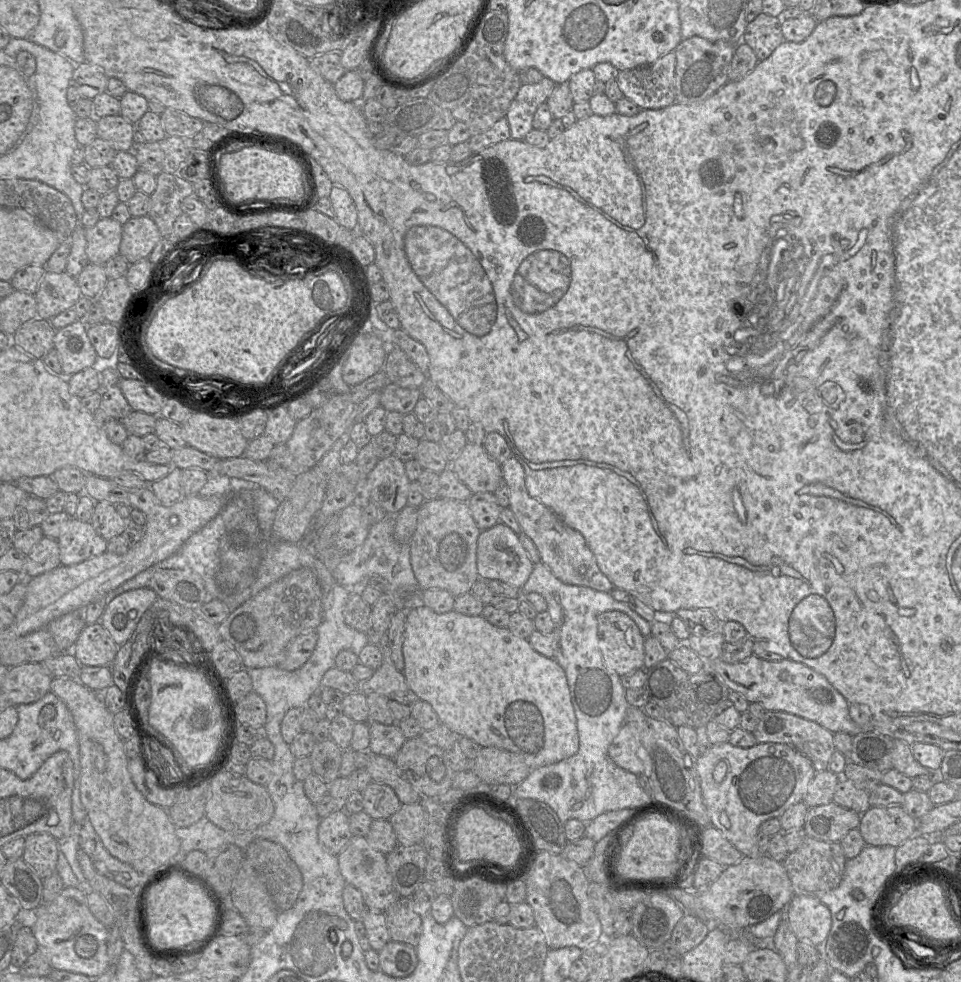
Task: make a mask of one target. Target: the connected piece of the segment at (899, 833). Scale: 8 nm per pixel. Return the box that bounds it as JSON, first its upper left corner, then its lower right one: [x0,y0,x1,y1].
[858,805,917,847]

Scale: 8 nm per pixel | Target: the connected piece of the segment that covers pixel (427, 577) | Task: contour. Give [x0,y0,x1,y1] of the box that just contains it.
[410,498,481,597]

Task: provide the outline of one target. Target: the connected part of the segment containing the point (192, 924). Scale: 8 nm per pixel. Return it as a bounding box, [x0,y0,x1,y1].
[146,873,214,951]

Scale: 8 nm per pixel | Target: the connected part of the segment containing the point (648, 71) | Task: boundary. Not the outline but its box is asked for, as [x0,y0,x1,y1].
[617,52,675,110]

